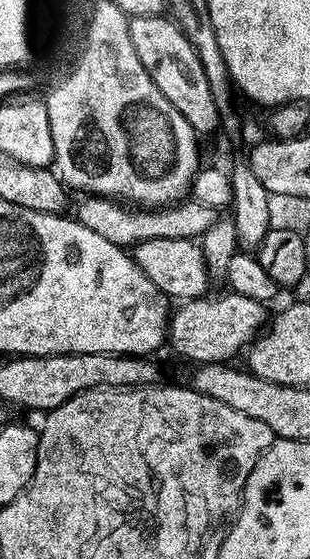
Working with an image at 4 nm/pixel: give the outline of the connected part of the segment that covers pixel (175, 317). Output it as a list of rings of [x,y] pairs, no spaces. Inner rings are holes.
[[[226,292],[220,298],[204,296],[192,298],[178,303],[179,306],[170,311],[167,324],[166,341],[183,358],[188,358],[191,364],[204,362],[230,363],[235,357],[255,341],[257,335],[264,329],[264,303],[249,300],[249,296],[241,296],[234,292]]]

